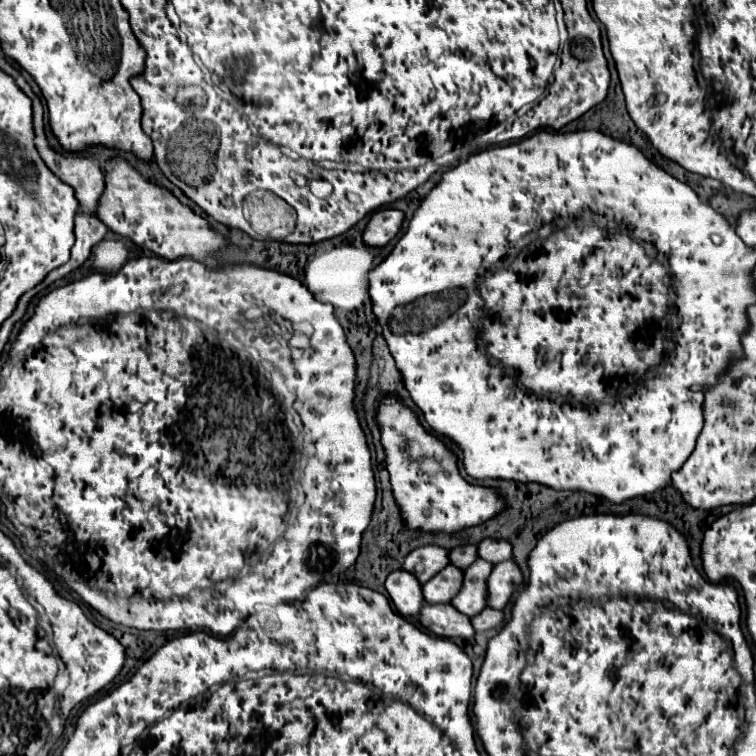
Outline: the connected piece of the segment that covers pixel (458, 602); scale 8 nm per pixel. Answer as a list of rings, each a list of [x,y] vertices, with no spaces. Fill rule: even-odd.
[[[476,560],[464,568],[464,580],[460,592],[452,598],[452,606],[466,616],[476,616],[486,608],[486,578],[492,572],[492,564],[486,560]]]

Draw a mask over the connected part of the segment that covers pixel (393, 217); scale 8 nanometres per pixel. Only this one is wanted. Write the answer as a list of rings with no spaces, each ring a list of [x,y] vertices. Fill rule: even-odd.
[[[378,210],[372,214],[372,218],[368,220],[362,240],[366,246],[376,248],[376,246],[384,246],[388,244],[400,230],[404,220],[404,214],[400,210]]]

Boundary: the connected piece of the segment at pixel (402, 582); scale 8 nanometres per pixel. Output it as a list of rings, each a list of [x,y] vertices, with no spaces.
[[[396,570],[386,578],[386,590],[398,610],[400,616],[416,616],[422,608],[422,586],[420,582],[404,572],[404,570]]]

